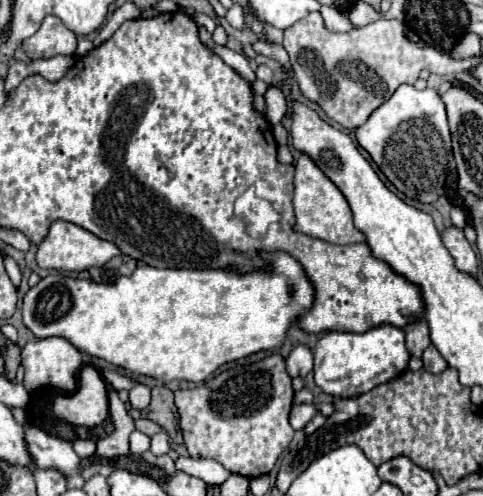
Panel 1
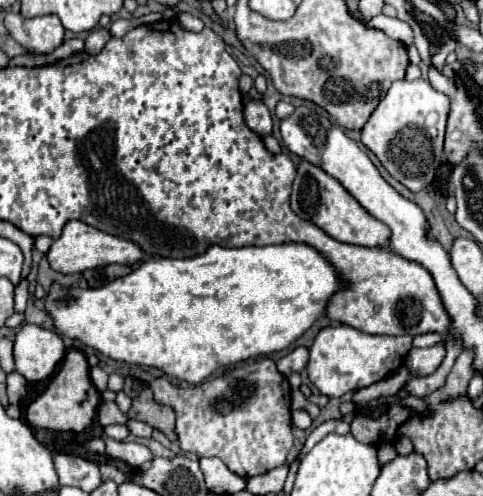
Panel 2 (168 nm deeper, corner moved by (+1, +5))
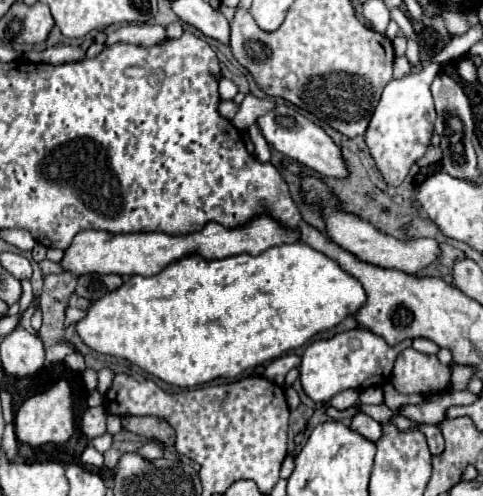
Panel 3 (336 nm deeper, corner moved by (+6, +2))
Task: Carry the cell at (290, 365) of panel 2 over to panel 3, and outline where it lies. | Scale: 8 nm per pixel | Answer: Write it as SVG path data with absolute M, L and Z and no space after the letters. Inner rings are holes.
M286 354L286 356L280 356L276 360L272 360L268 366L266 366L266 372L264 372L264 378L282 386L284 384L284 376L292 370L300 366L300 356L296 354Z

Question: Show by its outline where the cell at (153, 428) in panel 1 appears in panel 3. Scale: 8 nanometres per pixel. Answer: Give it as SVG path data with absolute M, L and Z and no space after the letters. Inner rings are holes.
M104 406L88 408L80 416L80 430L90 440L96 436L102 436L106 432L106 410L104 410Z

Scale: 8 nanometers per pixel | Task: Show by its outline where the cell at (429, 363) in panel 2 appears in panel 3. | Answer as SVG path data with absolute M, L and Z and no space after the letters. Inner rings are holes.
M406 348L398 354L392 370L392 384L402 394L444 394L450 390L450 370L438 356Z

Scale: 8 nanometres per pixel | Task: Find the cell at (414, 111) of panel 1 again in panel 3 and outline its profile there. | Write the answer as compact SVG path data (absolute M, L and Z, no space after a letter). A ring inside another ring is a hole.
M431 62L418 72L406 74L404 78L392 78L384 86L384 92L372 114L364 138L380 172L384 174L386 184L390 186L398 186L406 178L410 166L420 156L424 156L426 148L430 146L430 138L434 132L434 118L436 118L430 86L441 70L440 64Z

